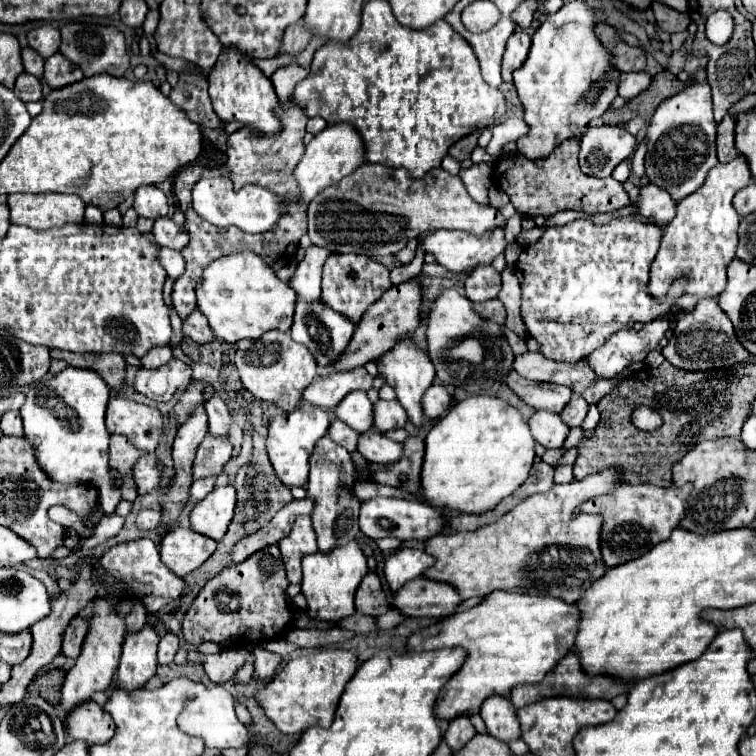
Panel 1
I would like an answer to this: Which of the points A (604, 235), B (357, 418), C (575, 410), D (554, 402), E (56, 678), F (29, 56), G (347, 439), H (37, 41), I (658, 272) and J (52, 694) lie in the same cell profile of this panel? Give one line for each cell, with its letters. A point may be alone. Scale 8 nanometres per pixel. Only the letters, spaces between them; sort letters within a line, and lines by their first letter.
A
B
C
D
E J
F
G
H
I

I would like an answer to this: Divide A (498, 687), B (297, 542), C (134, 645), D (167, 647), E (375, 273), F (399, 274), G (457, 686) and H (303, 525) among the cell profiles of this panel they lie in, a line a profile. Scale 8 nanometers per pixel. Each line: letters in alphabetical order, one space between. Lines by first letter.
A G
B H
C
D
E
F

